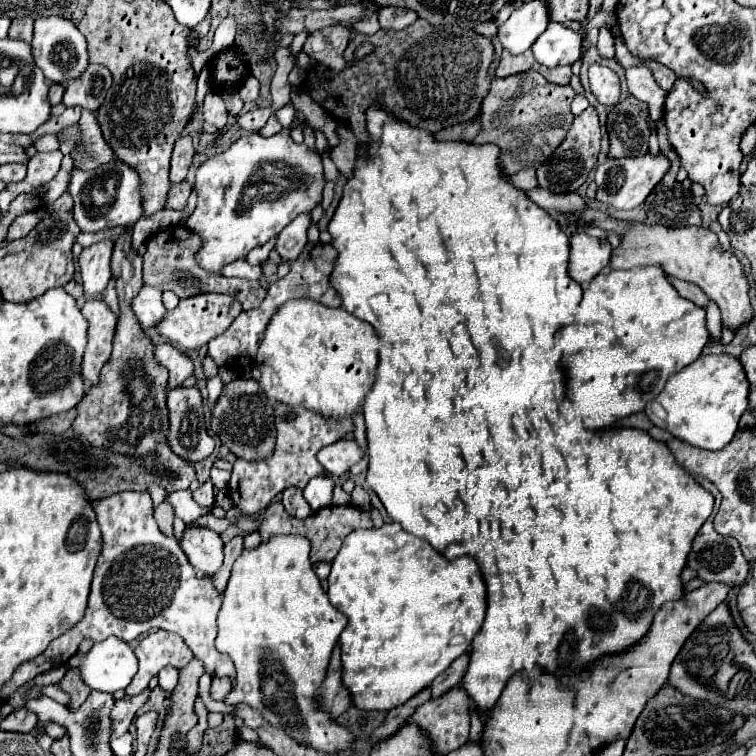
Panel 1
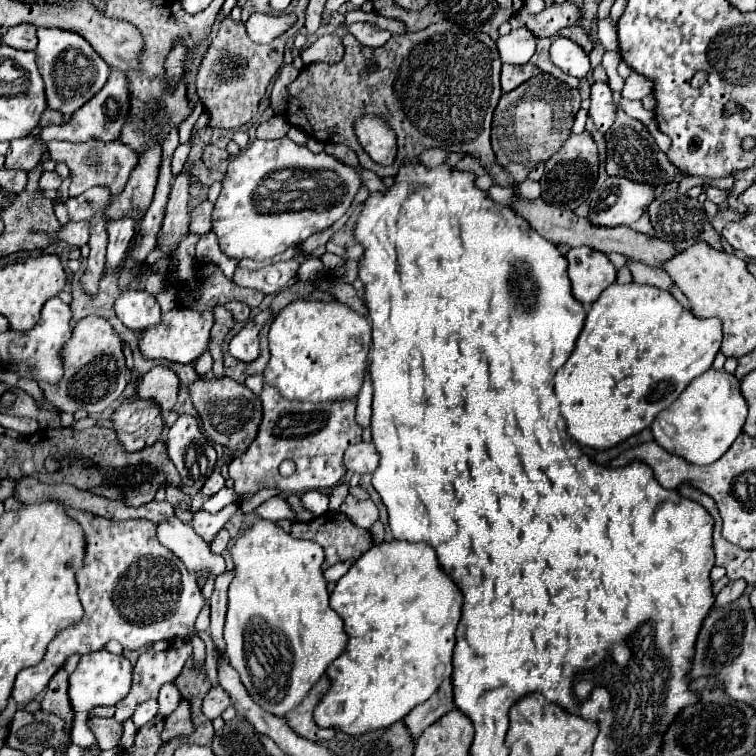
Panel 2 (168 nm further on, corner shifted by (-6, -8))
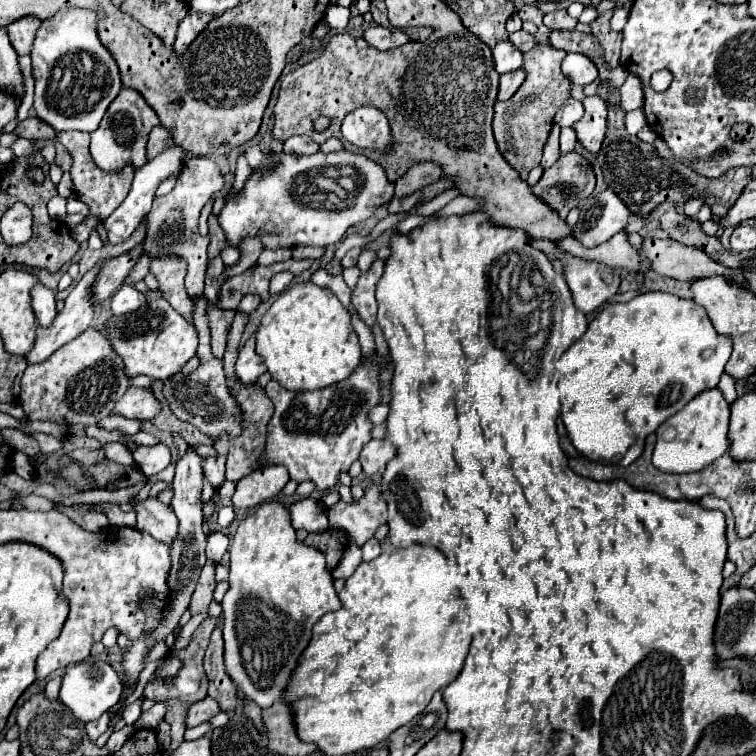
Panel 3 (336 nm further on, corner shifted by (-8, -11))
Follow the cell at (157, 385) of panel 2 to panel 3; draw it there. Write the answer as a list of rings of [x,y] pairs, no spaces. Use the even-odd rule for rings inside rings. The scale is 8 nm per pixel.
[[[130,386],[128,392],[118,400],[112,412],[122,414],[126,418],[136,418],[136,420],[152,420],[162,412],[162,404],[154,396],[152,388]]]

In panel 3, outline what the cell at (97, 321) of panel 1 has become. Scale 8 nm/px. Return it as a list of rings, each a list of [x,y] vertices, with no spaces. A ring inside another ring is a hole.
[[[84,330],[78,338],[58,348],[48,360],[30,364],[24,370],[20,404],[26,418],[48,420],[64,426],[96,424],[112,412],[114,404],[130,386],[122,364],[124,362],[112,352],[112,344],[108,344],[108,338],[100,330]]]

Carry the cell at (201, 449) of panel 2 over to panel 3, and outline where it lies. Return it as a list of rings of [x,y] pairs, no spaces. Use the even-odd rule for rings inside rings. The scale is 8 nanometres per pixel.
[[[192,446],[186,448],[186,452],[176,460],[176,474],[174,474],[174,500],[172,500],[172,508],[174,508],[174,514],[178,516],[180,520],[180,528],[178,528],[178,538],[174,540],[170,552],[172,552],[172,570],[170,570],[170,608],[164,612],[164,618],[162,618],[162,624],[152,632],[148,634],[144,640],[138,640],[138,642],[130,642],[130,646],[126,648],[126,654],[124,654],[124,670],[126,670],[126,678],[124,678],[124,684],[130,684],[130,682],[136,682],[138,676],[140,676],[140,670],[144,668],[142,660],[146,656],[146,652],[150,650],[150,646],[158,640],[164,640],[168,636],[168,632],[172,628],[178,626],[178,620],[180,616],[188,610],[190,606],[190,598],[192,598],[192,592],[196,588],[196,582],[200,578],[200,570],[206,562],[206,554],[204,554],[204,548],[206,548],[206,534],[202,532],[202,504],[200,504],[200,492],[202,492],[202,480],[204,480],[204,456],[200,456]]]

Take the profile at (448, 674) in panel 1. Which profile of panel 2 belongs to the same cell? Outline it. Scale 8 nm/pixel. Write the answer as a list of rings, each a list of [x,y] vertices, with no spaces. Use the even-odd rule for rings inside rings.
[[[446,679],[446,681],[442,681],[442,685],[438,687],[438,693],[434,693],[434,697],[430,697],[428,701],[418,705],[416,709],[412,709],[404,717],[404,725],[406,725],[408,733],[410,733],[410,737],[416,741],[426,727],[436,723],[442,715],[446,715],[452,709],[454,709],[452,681]]]

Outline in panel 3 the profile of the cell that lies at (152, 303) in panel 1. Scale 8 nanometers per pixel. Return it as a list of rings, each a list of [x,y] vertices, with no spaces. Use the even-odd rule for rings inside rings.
[[[124,284],[112,298],[112,314],[114,316],[124,316],[136,312],[140,306],[146,304],[144,294],[140,294],[134,286]]]

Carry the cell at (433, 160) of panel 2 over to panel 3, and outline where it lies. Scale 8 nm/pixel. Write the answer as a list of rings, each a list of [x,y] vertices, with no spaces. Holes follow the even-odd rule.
[[[420,162],[414,164],[400,180],[396,180],[396,192],[394,196],[408,196],[432,182],[436,182],[442,176],[442,168],[432,162]]]

